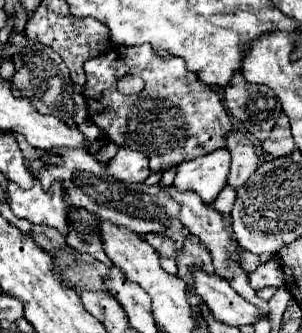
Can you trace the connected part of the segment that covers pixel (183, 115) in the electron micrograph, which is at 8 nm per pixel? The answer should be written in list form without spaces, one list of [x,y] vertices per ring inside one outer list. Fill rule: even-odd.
[[[148,45],[114,47],[88,59],[84,71],[84,97],[90,121],[102,127],[116,145],[146,153],[152,171],[166,171],[172,165],[226,147],[226,135],[232,131],[230,115],[226,113],[220,95],[212,87],[200,83],[200,79],[186,69],[184,59],[158,55]],[[124,75],[142,77],[146,83],[144,89],[138,95],[122,95],[116,85]]]

